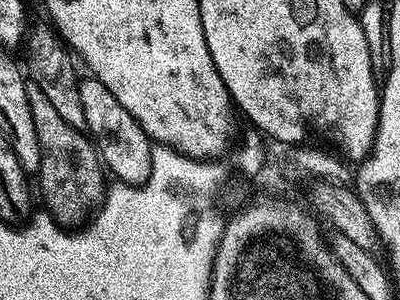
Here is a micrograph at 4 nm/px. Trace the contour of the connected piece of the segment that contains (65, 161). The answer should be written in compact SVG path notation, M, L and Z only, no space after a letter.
M28 81L25 85L25 93L29 93L29 110L33 113L33 126L37 129L37 142L41 145L41 165L37 172L39 178L39 191L43 194L43 203L46 214L50 215L60 227L64 229L79 229L92 218L93 212L102 204L105 194L105 168L100 160L99 152L95 144L80 128L69 125L57 117L57 109L37 89L37 85Z

